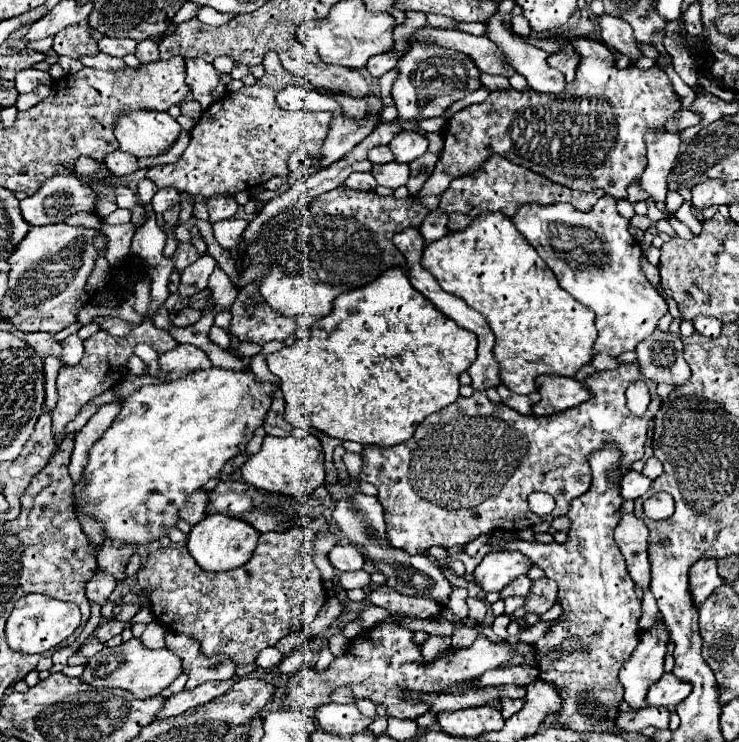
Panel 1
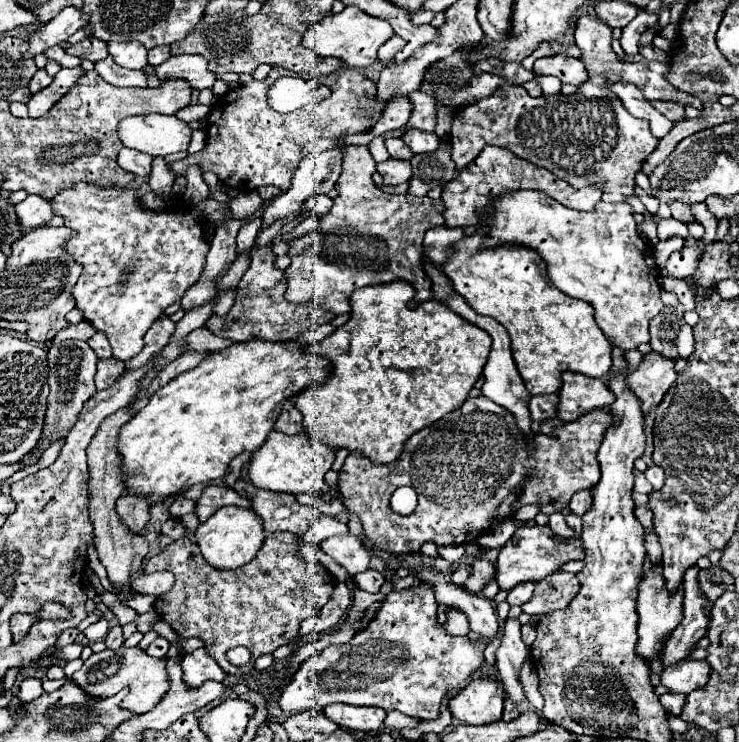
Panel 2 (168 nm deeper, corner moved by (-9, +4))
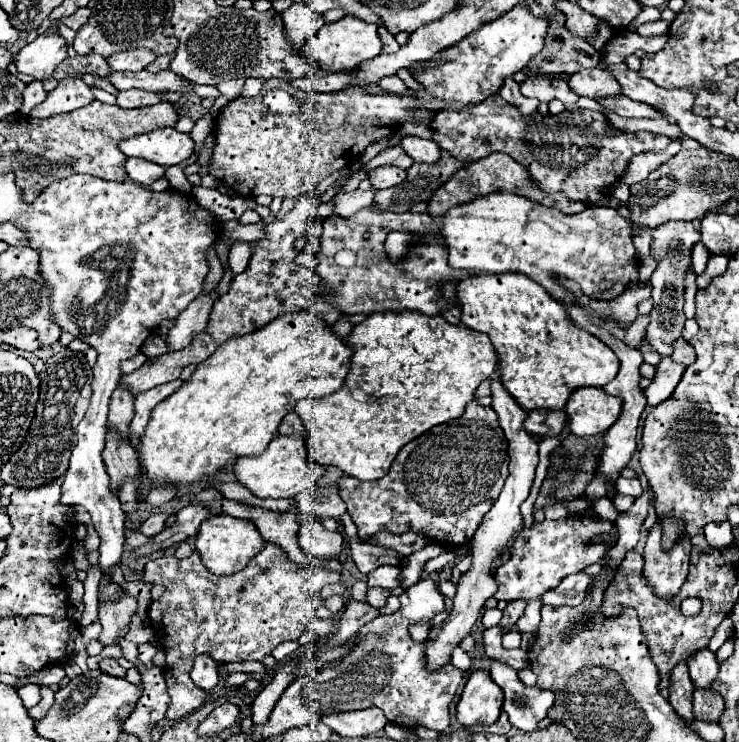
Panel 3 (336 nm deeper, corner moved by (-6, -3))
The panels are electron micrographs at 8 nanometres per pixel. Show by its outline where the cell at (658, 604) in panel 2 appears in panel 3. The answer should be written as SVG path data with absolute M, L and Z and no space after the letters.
M656 524L650 534L648 534L648 542L644 548L644 580L646 584L650 584L654 588L654 594L658 598L664 600L672 600L688 574L688 566L690 566L690 540L682 540L680 544L676 544L676 548L672 552L664 552L660 546L660 538L662 538L662 530L660 524Z

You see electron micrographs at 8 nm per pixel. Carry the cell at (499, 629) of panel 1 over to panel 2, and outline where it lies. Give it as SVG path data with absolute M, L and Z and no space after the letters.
M507 619L503 627L501 645L495 651L495 667L505 685L505 693L513 701L513 705L519 705L525 701L525 691L519 683L519 673L527 657L529 657L529 647L521 641L519 621Z

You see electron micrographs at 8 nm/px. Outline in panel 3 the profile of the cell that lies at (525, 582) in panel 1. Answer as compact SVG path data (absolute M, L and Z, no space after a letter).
M512 600L512 602L508 602L508 606L504 608L504 616L502 616L502 620L500 620L500 626L502 628L512 628L516 622L518 622L518 618L524 614L524 608L526 608L526 600Z

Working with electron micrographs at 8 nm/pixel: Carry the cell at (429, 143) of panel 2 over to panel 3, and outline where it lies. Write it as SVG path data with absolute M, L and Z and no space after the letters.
M406 136L402 140L402 148L406 150L406 154L414 160L414 162L436 162L440 158L440 148L436 142L432 140L424 140L424 138L416 138L416 136Z

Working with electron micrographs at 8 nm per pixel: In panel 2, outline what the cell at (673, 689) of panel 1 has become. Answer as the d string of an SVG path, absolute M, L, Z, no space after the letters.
M683 659L671 667L665 667L661 673L661 683L673 693L691 693L703 687L709 681L711 667L705 659Z

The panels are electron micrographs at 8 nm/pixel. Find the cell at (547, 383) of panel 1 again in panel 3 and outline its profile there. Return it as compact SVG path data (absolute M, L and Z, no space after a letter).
M576 388L564 410L572 434L596 436L614 424L620 414L620 398L606 394L602 388Z

